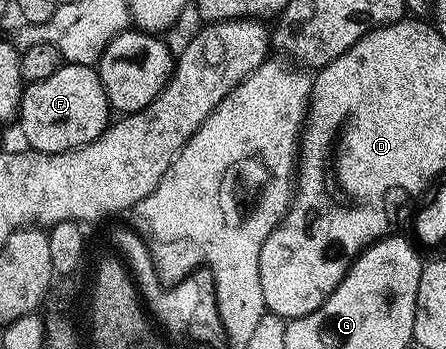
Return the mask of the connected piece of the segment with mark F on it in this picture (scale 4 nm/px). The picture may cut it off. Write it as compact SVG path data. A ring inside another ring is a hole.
M61 63L59 72L24 89L18 125L33 152L73 152L99 138L109 123L106 90L101 88L99 71L93 65Z

